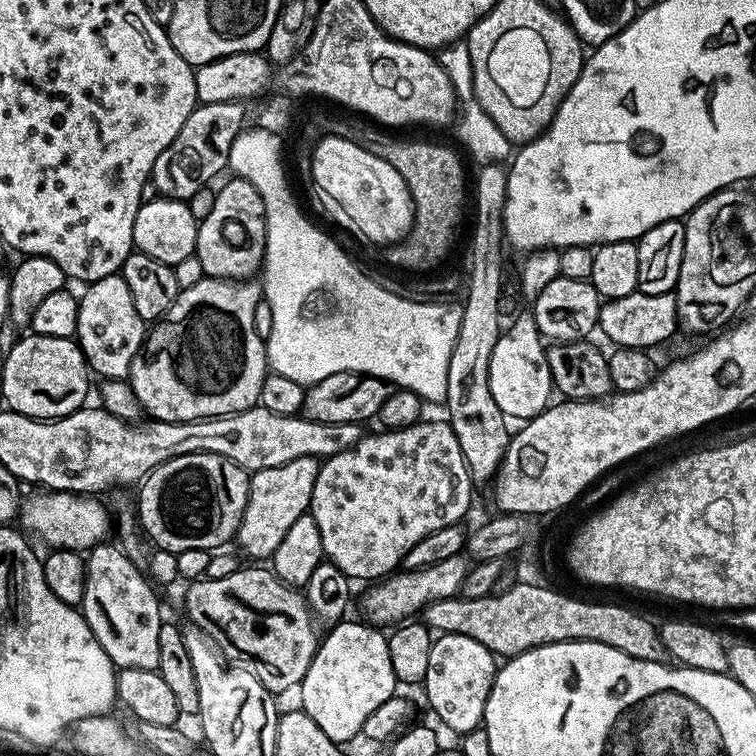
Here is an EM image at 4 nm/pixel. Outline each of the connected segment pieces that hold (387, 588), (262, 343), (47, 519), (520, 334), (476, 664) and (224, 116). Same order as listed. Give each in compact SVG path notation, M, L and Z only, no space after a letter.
M461 554L454 558L445 558L434 566L426 566L422 570L405 572L397 570L373 583L372 588L364 596L363 619L372 626L396 626L401 622L413 619L412 614L421 613L430 602L445 600L460 592L460 584L466 578L470 560L467 555Z
M199 278L192 285L181 287L180 293L176 295L176 300L169 306L163 317L147 329L144 337L144 344L140 347L140 353L134 358L130 373L130 383L134 394L138 394L138 402L141 409L151 419L162 422L190 422L191 420L211 420L214 416L233 416L236 412L241 412L247 408L255 408L260 403L262 394L262 382L268 375L268 350L265 337L254 330L254 310L262 302L262 288L255 279L242 280L213 280L211 278Z
M45 491L44 496L36 496L27 501L26 516L28 524L45 540L49 549L69 548L72 552L87 553L109 539L108 531L113 531L114 524L110 519L107 507L99 504L99 499L88 494L73 494L71 492Z
M524 308L516 320L501 333L490 358L490 394L507 419L527 422L543 412L554 396L545 341L531 309Z
M436 638L430 646L430 663L422 685L424 696L432 712L455 734L463 734L481 727L484 707L490 686L496 677L497 657L473 640L463 638Z
M239 100L234 102L214 102L213 104L197 103L196 109L186 118L182 130L178 130L178 138L158 154L158 162L154 162L154 170L150 181L151 187L161 196L171 200L189 201L194 194L205 191L208 184L221 171L228 167L230 146L234 146L234 138L245 127L245 105Z

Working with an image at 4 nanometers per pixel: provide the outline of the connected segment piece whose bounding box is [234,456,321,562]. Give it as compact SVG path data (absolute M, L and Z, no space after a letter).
M307 456L306 458L294 458L294 462L286 462L282 466L274 466L270 470L258 470L251 473L248 482L246 510L242 514L242 522L238 526L234 540L235 543L240 543L240 548L246 555L253 556L253 561L264 562L271 558L278 546L281 545L286 530L311 509L314 482L318 478L320 466L321 461L317 457Z

